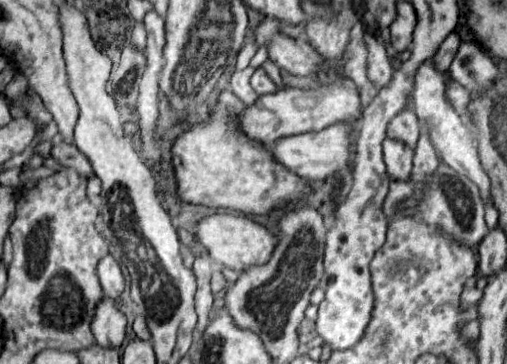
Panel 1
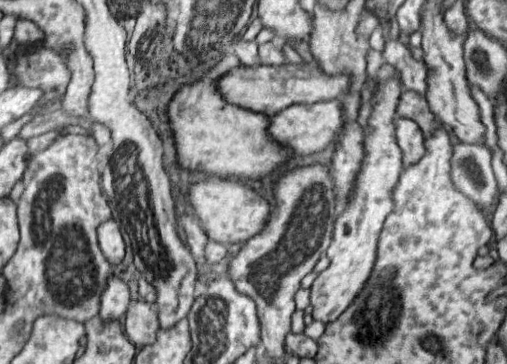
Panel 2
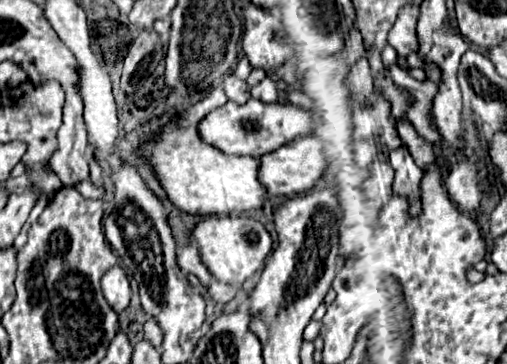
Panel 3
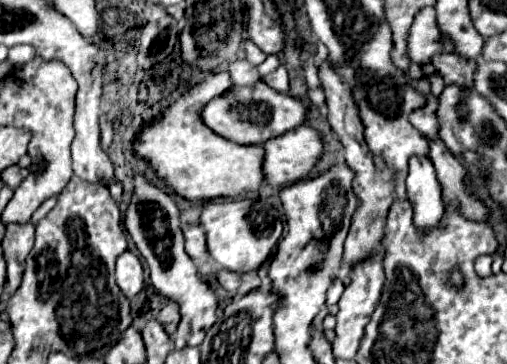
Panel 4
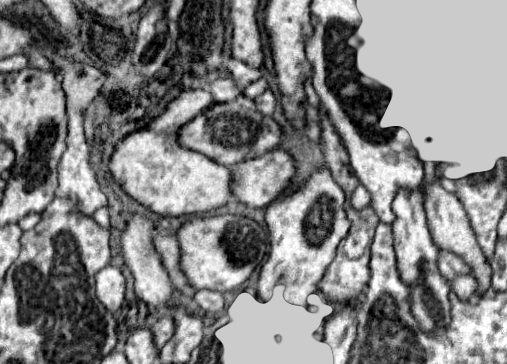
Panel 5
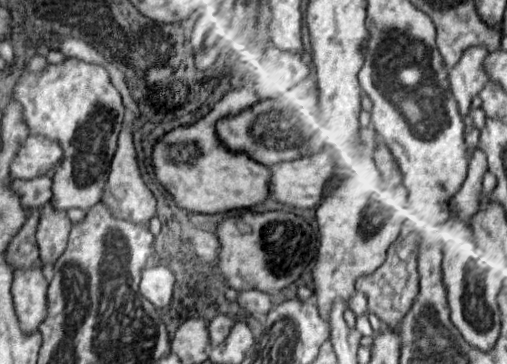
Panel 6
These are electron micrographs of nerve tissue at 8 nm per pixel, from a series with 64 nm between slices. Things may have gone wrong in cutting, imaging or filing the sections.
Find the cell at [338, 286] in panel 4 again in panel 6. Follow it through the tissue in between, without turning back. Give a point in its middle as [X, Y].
[358, 305]

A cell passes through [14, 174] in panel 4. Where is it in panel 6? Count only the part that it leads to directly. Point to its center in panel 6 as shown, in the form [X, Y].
[33, 194]

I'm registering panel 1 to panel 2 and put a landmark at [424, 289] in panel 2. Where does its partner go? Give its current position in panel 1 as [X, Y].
[417, 317]

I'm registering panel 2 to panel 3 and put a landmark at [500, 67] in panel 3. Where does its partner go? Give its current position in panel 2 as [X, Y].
[506, 55]

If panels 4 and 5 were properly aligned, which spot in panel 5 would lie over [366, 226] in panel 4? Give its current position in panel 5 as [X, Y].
[351, 250]

